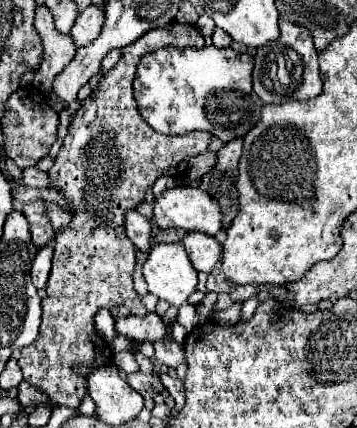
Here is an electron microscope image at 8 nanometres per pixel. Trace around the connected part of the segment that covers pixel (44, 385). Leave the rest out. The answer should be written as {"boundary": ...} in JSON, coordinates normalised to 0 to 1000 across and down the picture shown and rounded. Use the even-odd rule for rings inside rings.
{"boundary":[[[476,51],[465,65],[431,65],[392,84],[375,103],[353,107],[342,117],[342,136],[331,150],[286,178],[275,201],[258,210],[246,234],[224,238],[224,252],[207,262],[202,290],[190,299],[190,313],[179,322],[179,336],[157,364],[151,388],[140,393],[140,439],[162,444],[179,463],[185,477],[202,481],[202,519],[157,542],[151,556],[151,607],[146,607],[146,636],[129,664],[129,696],[118,701],[118,757],[112,757],[112,780],[106,790],[62,813],[62,832],[50,841],[56,864],[67,874],[67,888],[90,902],[101,902],[118,921],[134,925],[134,935],[151,949],[185,949],[185,953],[218,953],[235,925],[246,925],[246,879],[213,869],[213,855],[235,860],[275,860],[286,850],[303,850],[314,841],[314,813],[286,785],[269,776],[263,762],[263,738],[286,720],[325,720],[325,715],[353,715],[370,734],[403,738],[415,734],[409,715],[392,706],[392,692],[375,682],[375,659],[370,659],[370,636],[381,617],[381,579],[353,551],[353,528],[347,528],[347,505],[353,495],[375,491],[398,467],[403,449],[415,435],[437,425],[443,411],[471,407],[471,411],[515,411],[527,397],[527,374],[549,360],[577,355],[583,332],[588,332],[588,308],[571,304],[543,304],[532,313],[510,318],[465,318],[431,308],[398,280],[381,234],[370,224],[370,187],[381,168],[387,136],[403,126],[443,117],[465,103],[482,107],[543,107],[566,112],[571,107],[571,84],[549,61],[532,56],[504,56],[504,51]]]}

